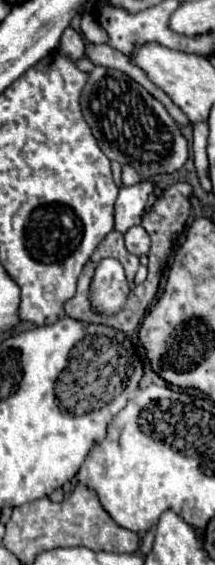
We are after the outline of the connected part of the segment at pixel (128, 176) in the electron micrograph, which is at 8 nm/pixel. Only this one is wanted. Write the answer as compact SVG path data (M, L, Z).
M122 165L121 180L123 185L129 186L140 182L141 177L131 165Z

